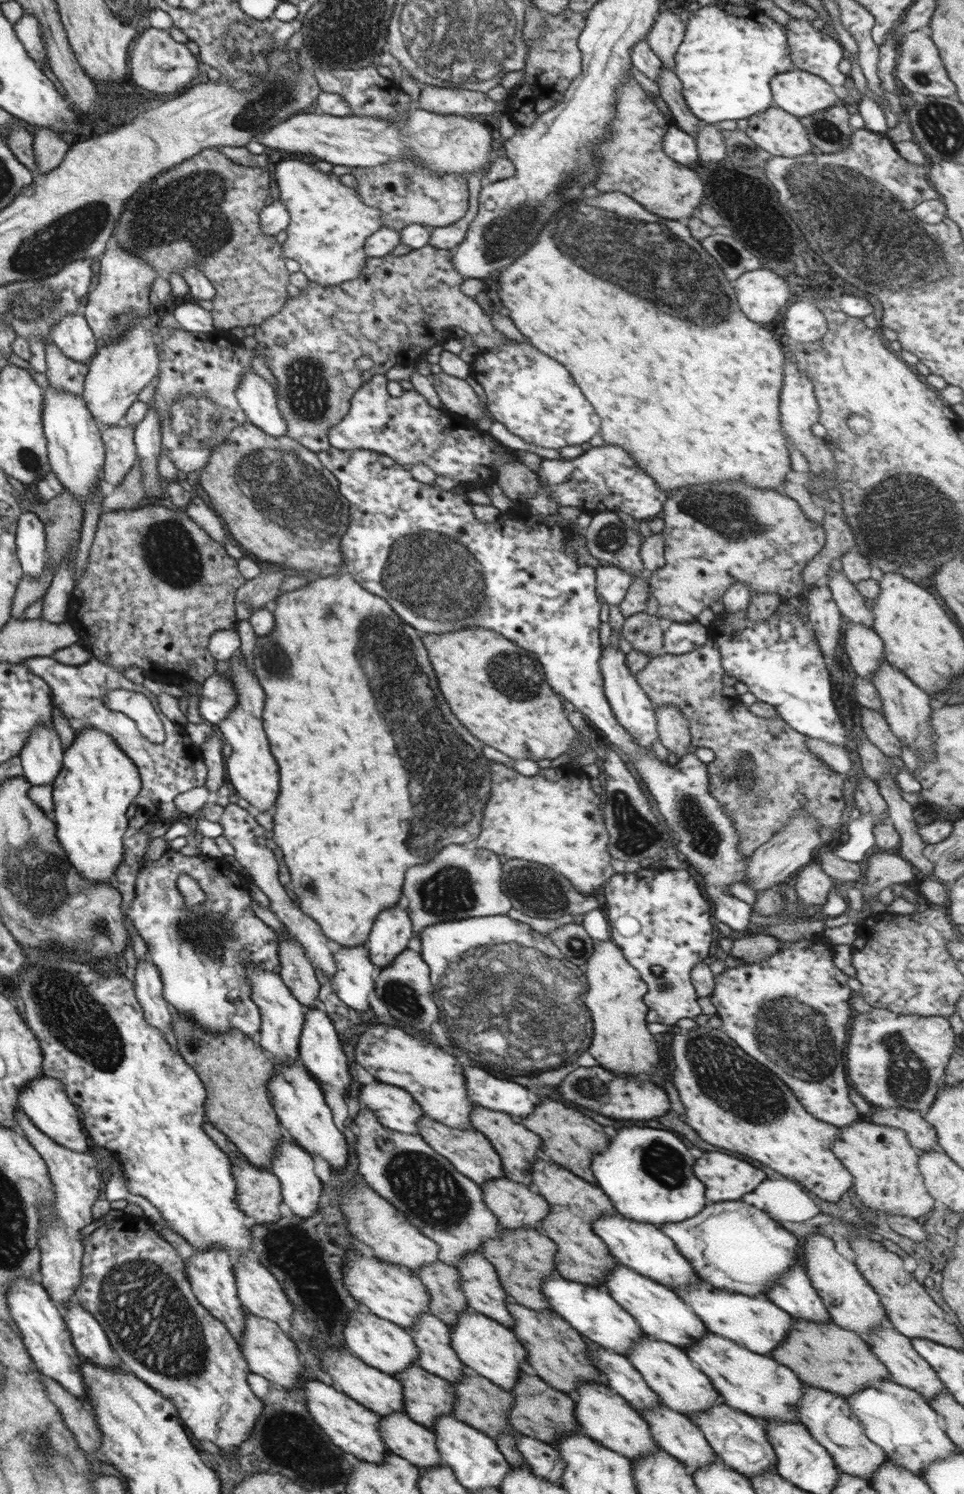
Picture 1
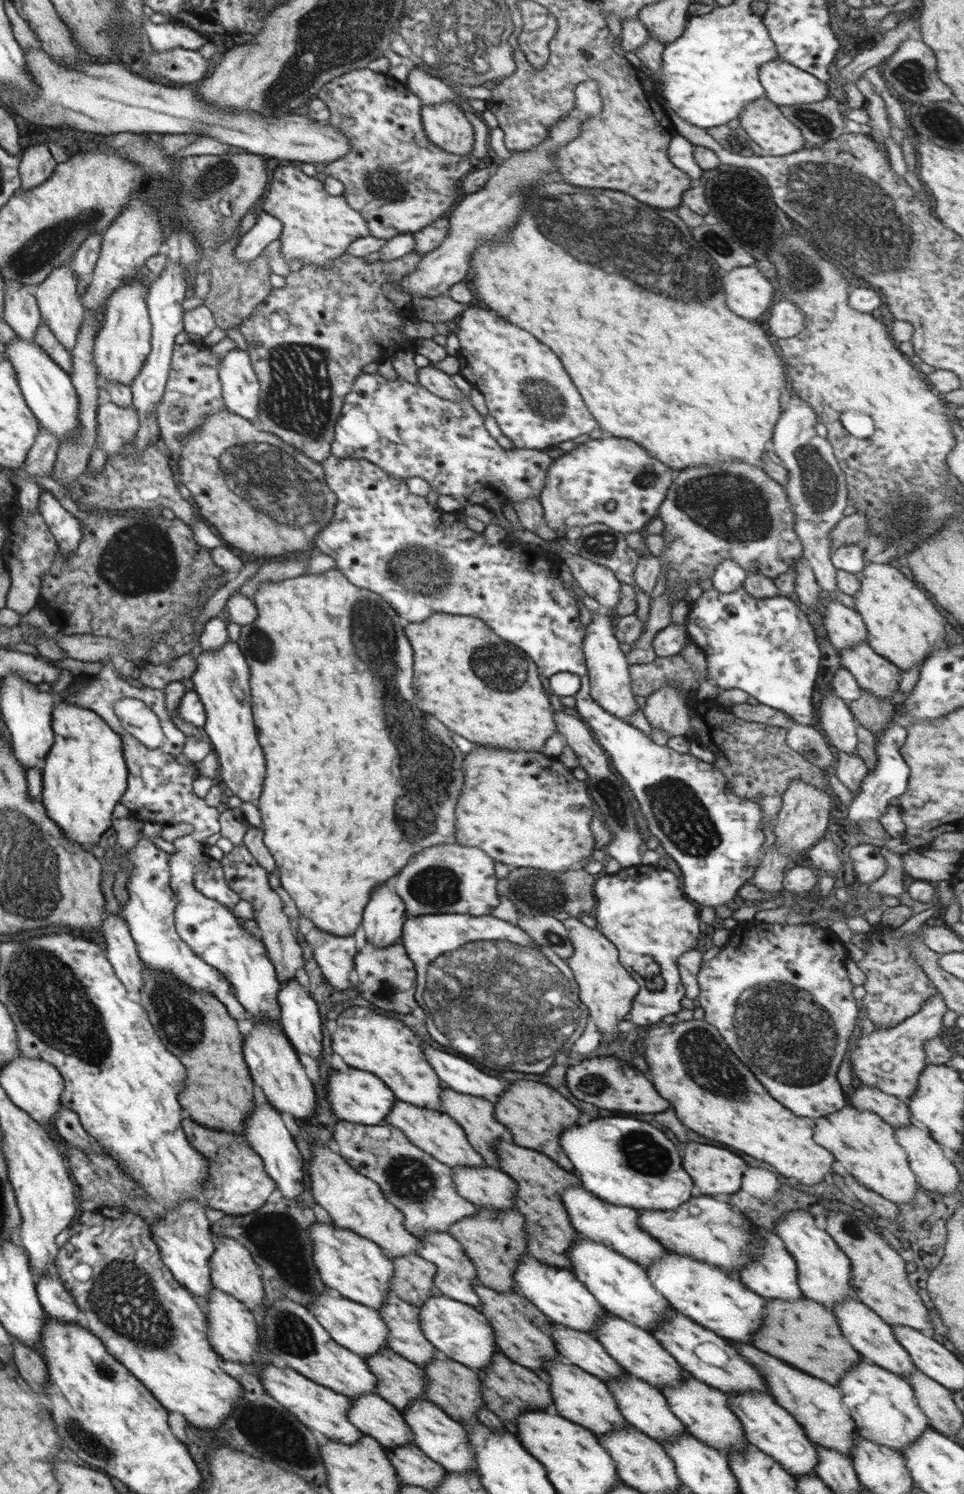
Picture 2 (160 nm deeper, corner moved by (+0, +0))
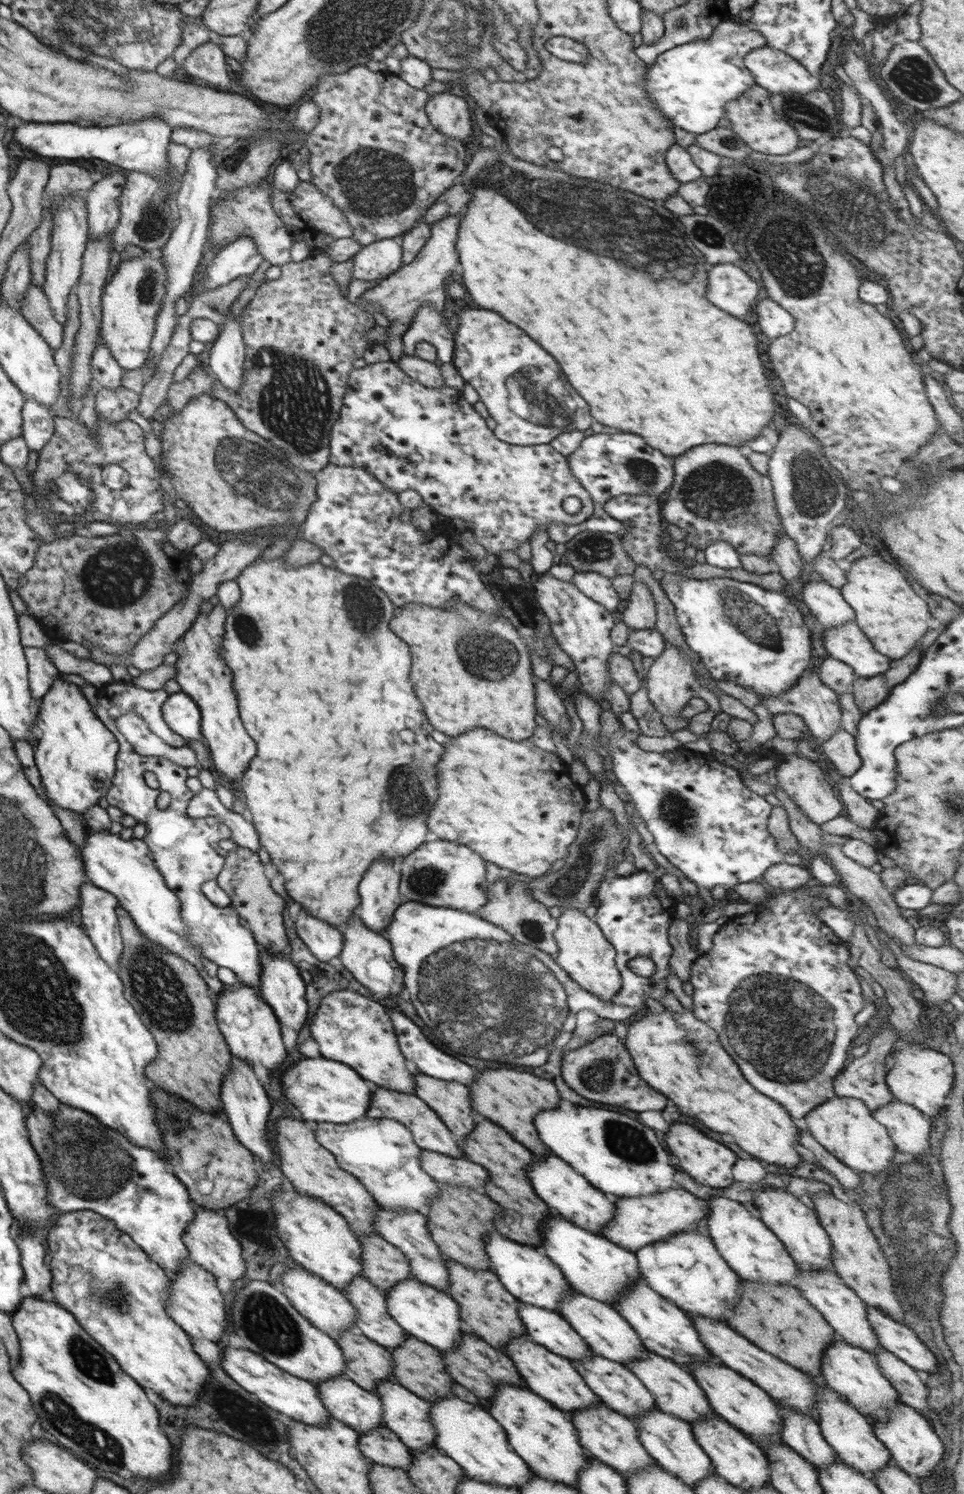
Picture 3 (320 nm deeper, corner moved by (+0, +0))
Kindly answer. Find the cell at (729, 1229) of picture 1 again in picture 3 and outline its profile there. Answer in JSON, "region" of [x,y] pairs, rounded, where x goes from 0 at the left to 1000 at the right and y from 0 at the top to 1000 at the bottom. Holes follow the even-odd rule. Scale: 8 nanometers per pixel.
{"region":[[[693,796],[689,798],[661,801],[636,801],[639,807],[637,817],[627,821],[624,828],[633,831],[660,839],[665,835],[691,830],[693,827],[710,826],[710,825],[731,825],[733,808],[724,805],[724,801],[710,796]]]}

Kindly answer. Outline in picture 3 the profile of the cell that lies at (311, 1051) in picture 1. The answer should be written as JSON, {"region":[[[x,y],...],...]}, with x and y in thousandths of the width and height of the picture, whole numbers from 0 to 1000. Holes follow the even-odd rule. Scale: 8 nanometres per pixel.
{"region":[[[272,635],[269,640],[271,644],[271,658],[269,659],[272,668],[285,677],[289,684],[295,684],[309,691],[313,685],[318,685],[320,671],[316,657],[311,653],[310,649],[295,640],[295,638],[281,638]]]}

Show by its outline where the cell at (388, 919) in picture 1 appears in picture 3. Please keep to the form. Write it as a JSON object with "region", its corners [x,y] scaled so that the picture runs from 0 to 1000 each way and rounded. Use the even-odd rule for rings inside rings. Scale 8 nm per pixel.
{"region":[[[392,576],[373,590],[373,605],[368,608],[372,615],[387,623],[398,625],[409,610],[419,604],[414,593],[416,584],[409,582],[408,576]]]}

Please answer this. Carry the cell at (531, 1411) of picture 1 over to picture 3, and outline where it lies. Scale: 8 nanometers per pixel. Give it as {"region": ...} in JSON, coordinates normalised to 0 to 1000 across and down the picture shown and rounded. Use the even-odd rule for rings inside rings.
{"region":[[[484,890],[479,894],[479,900],[471,905],[459,905],[463,917],[473,925],[474,928],[484,929],[498,937],[503,938],[521,927],[531,927],[534,928],[546,928],[540,920],[536,918],[534,913],[519,903],[511,902],[499,897],[490,891]]]}

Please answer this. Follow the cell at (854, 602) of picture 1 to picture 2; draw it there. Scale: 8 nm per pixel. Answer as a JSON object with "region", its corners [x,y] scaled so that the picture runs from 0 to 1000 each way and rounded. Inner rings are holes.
{"region":[[[821,265],[817,272],[804,284],[801,297],[810,311],[818,315],[814,330],[825,344],[824,357],[833,363],[833,375],[843,382],[857,400],[862,401],[861,396],[867,396],[870,394],[867,392],[868,380],[862,376],[859,359],[869,351],[871,343],[873,347],[877,346],[874,341],[881,337],[881,332],[876,315],[867,308],[862,297],[844,287],[849,282],[844,274],[835,268]]]}

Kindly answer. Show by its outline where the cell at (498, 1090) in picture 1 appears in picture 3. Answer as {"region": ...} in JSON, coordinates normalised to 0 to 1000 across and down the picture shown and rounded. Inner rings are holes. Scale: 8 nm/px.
{"region":[[[405,675],[404,681],[407,683],[407,687],[412,691],[412,695],[416,705],[420,708],[428,713],[432,717],[449,720],[451,722],[459,722],[464,724],[473,724],[477,726],[482,726],[484,728],[491,726],[491,723],[496,719],[496,717],[477,710],[473,707],[462,705],[454,701],[448,699],[448,697],[438,691],[438,689],[432,686],[421,679],[413,675]]]}

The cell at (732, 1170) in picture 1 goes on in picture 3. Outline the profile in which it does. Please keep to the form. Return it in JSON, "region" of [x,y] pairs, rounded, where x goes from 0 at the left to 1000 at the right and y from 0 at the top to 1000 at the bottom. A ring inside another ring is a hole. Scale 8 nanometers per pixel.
{"region":[[[699,751],[690,758],[690,767],[698,776],[726,793],[739,795],[753,795],[761,791],[759,781],[766,774],[757,768],[734,762],[730,758],[716,752],[710,752],[710,751]]]}

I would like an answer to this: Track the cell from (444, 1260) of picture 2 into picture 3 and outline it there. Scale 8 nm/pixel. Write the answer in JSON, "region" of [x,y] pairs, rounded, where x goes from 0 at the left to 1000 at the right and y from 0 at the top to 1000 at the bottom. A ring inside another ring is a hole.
{"region":[[[400,809],[392,809],[388,813],[388,822],[397,830],[415,836],[424,843],[427,855],[438,859],[448,861],[454,863],[464,865],[467,861],[467,852],[463,848],[465,842],[454,836],[454,833],[448,831],[448,825],[444,822],[443,815],[434,811],[407,811]]]}

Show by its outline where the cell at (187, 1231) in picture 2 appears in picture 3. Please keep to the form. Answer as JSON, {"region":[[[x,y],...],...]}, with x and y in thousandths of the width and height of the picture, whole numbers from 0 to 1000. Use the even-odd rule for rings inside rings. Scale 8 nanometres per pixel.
{"region":[[[62,738],[61,742],[55,746],[48,745],[45,742],[40,742],[33,739],[31,746],[29,747],[29,757],[30,760],[33,761],[33,765],[37,768],[37,770],[41,772],[43,776],[46,777],[46,785],[50,789],[47,790],[47,793],[51,793],[51,802],[52,807],[56,807],[56,810],[59,812],[71,812],[76,811],[96,811],[102,813],[108,814],[111,817],[118,818],[118,820],[127,825],[135,827],[135,829],[139,832],[143,833],[145,835],[149,836],[149,838],[161,845],[164,845],[174,853],[178,855],[183,851],[187,851],[189,849],[189,843],[196,842],[196,838],[189,831],[189,827],[193,825],[193,821],[199,819],[201,814],[203,814],[204,807],[196,801],[195,796],[192,793],[189,793],[188,790],[185,790],[184,787],[176,784],[175,778],[166,775],[160,770],[154,770],[137,766],[132,760],[129,760],[124,757],[119,757],[109,752],[106,752],[102,748],[94,746],[92,744],[87,744],[85,742],[73,740],[72,739]]]}

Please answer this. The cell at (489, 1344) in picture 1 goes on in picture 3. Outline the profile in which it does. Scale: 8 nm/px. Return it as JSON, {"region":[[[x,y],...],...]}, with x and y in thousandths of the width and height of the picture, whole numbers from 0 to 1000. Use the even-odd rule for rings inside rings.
{"region":[[[429,855],[417,857],[417,859],[411,859],[399,867],[405,881],[427,895],[456,905],[471,905],[479,900],[479,894],[485,890],[478,884],[476,873],[463,865],[438,859]]]}

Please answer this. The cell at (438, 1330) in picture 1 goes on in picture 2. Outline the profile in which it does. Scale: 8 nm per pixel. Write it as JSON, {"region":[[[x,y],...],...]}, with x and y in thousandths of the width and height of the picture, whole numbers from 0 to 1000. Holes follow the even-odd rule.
{"region":[[[407,865],[397,870],[392,878],[393,882],[400,886],[402,890],[402,900],[405,900],[406,904],[434,914],[445,912],[448,910],[452,910],[452,908],[459,908],[454,903],[448,902],[448,900],[440,895],[435,886],[435,881],[433,881],[434,878],[429,873],[414,869]]]}

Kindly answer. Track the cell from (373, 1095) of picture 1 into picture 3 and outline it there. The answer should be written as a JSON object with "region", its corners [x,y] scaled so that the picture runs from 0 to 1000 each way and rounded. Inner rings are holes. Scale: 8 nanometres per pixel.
{"region":[[[336,707],[308,708],[301,714],[296,714],[288,719],[294,732],[307,742],[308,746],[315,750],[330,752],[366,752],[376,749],[387,734],[387,726],[378,723],[363,713]]]}

